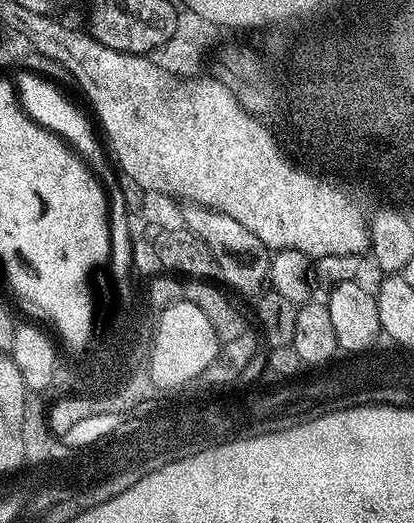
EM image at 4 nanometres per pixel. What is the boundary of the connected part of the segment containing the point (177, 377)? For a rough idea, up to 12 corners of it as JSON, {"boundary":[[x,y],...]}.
{"boundary":[[195,303],[160,310],[153,377],[177,385],[217,357],[211,319]]}

